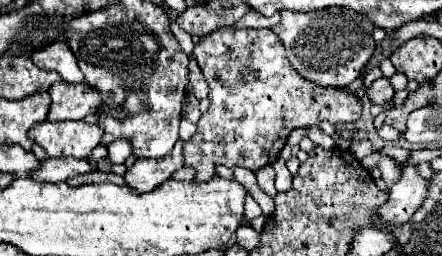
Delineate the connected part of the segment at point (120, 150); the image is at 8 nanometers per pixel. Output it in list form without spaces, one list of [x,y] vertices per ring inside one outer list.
[[[127,138],[115,140],[115,142],[109,144],[109,160],[111,160],[111,164],[123,164],[131,154],[133,154],[133,148],[131,148],[131,142]]]

